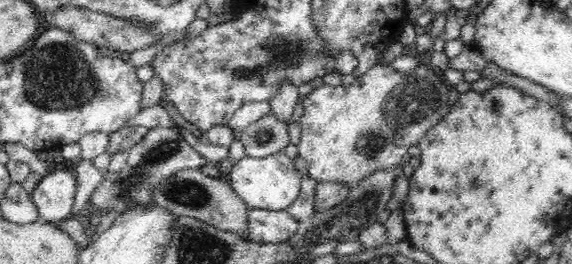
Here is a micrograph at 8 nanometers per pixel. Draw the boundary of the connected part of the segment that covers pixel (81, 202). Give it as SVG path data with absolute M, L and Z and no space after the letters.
M79 159L75 161L73 170L76 173L77 188L75 190L75 200L71 213L79 215L88 212L88 200L90 194L104 179L107 170L99 170L93 166L91 160Z

